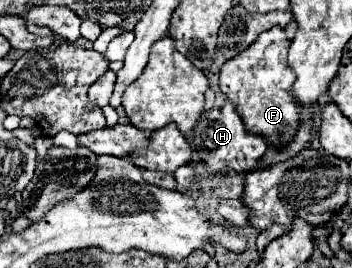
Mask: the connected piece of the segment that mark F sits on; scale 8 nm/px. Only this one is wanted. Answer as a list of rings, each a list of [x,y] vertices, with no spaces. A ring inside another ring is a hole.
[[[276,26],[262,32],[250,48],[228,60],[220,70],[220,90],[228,100],[234,102],[238,114],[244,118],[246,130],[262,136],[274,148],[286,142],[286,134],[294,138],[300,122],[300,106],[292,94],[294,72],[286,62],[288,46],[290,42],[286,40],[284,30]]]

